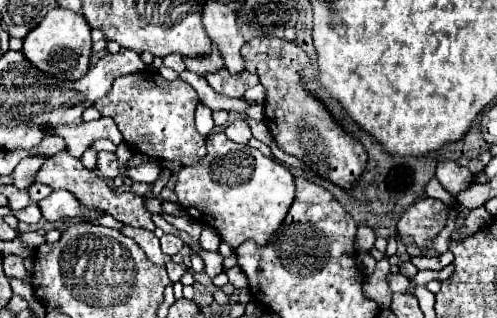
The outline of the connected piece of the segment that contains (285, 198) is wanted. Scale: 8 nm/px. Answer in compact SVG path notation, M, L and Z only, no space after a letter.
M210 134L206 146L208 146L208 154L202 160L178 172L178 184L174 188L178 196L178 204L196 222L218 230L220 238L232 248L240 246L246 240L254 240L256 244L266 244L268 238L274 234L274 230L278 230L278 226L286 218L286 212L294 200L294 192L296 192L294 176L282 164L264 156L260 150L248 144L236 144L228 140L226 134Z

